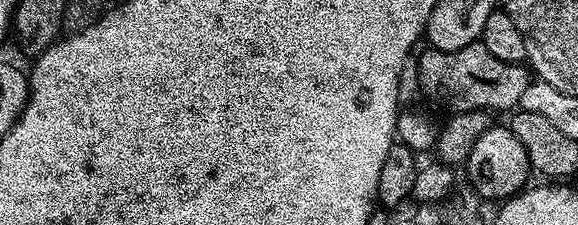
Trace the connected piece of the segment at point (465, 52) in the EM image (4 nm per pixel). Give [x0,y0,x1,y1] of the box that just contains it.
[418,41,533,113]

